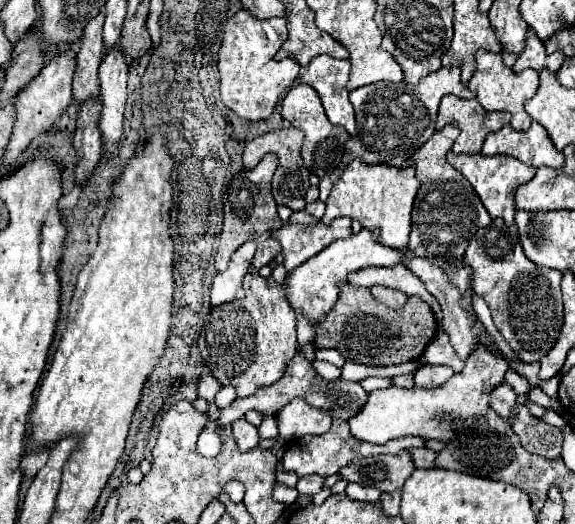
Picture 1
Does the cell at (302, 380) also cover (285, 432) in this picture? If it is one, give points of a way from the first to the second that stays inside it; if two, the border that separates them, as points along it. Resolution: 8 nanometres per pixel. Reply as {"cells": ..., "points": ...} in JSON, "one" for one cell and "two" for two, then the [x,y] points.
{"cells":"two","points":[[275,417],[292,400],[303,398],[310,406],[319,408],[334,418]]}

